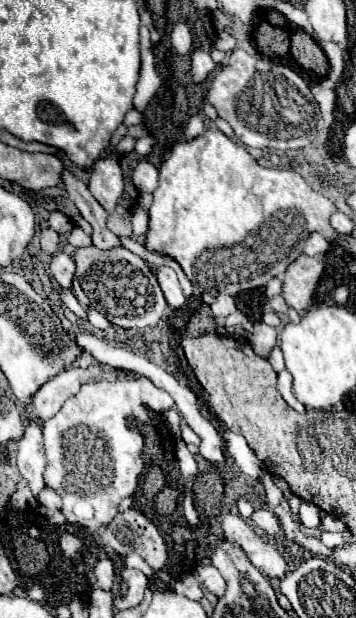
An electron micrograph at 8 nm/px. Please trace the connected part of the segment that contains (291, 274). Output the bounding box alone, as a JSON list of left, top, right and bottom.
[283,255,323,311]

